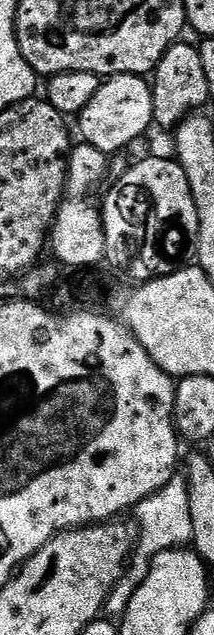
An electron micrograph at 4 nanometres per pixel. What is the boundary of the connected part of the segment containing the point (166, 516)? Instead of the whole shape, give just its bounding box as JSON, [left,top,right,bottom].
[105,478,194,618]

